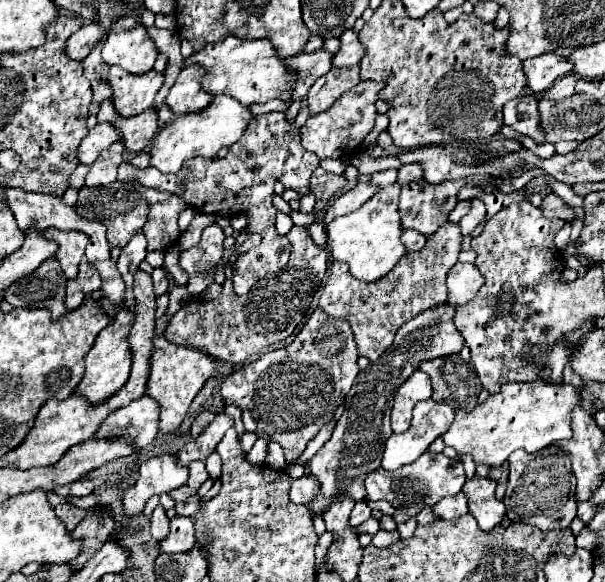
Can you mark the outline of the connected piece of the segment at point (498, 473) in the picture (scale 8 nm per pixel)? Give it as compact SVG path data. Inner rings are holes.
M507 464L503 466L493 466L489 472L489 478L497 482L497 490L495 490L495 498L503 500L505 496L505 486L507 486Z

